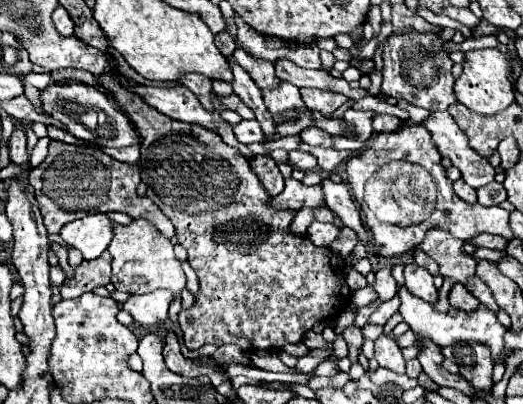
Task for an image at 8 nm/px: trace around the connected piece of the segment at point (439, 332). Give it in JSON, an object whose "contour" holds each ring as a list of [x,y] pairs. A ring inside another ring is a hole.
{"contour":[[[399,287],[399,297],[401,297],[401,315],[403,321],[411,327],[411,331],[419,337],[429,337],[431,341],[435,341],[439,347],[445,345],[453,345],[457,341],[479,341],[491,347],[491,355],[493,359],[499,357],[499,353],[503,351],[503,333],[507,331],[495,317],[493,311],[489,311],[485,305],[479,305],[475,311],[467,313],[467,311],[459,311],[457,315],[449,315],[449,313],[439,313],[435,311],[435,307],[419,297],[413,297],[411,293],[407,293],[407,287]]]}

